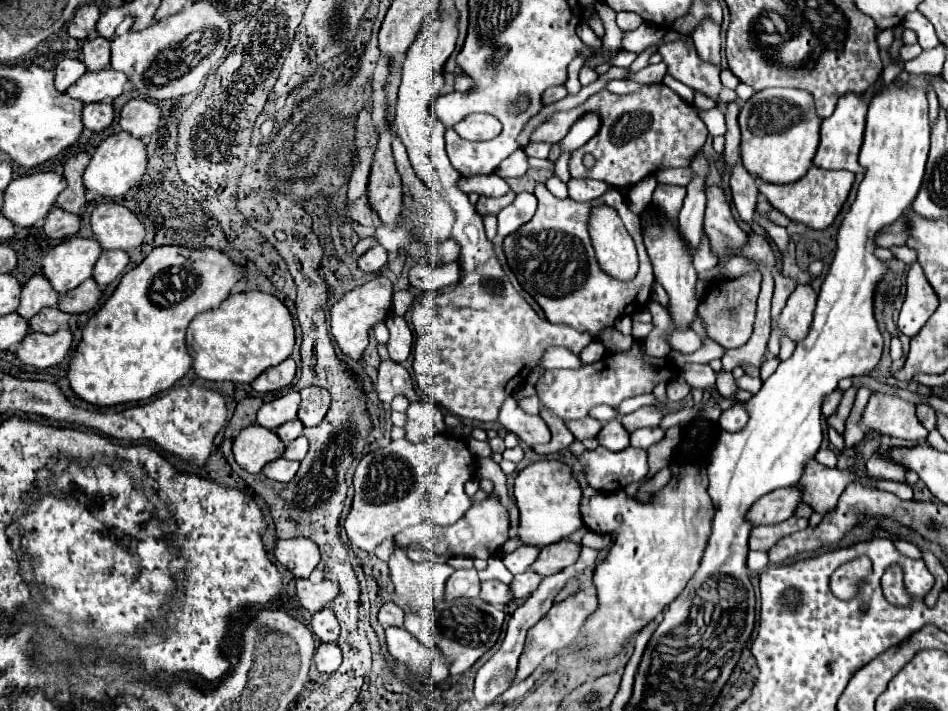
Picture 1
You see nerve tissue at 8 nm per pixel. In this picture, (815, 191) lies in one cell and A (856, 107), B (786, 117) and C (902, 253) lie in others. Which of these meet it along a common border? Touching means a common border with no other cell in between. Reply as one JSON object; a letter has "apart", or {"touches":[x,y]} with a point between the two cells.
{"A":{"touches":[833,169]},"B":{"touches":[787,182]},"C":"apart"}

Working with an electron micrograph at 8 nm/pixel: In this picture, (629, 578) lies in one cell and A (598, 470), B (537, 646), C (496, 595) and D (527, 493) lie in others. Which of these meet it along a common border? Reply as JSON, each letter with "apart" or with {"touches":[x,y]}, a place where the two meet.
{"A":{"touches":[610,492]},"B":{"touches":[587,617]},"C":"apart","D":{"touches":[581,513]}}

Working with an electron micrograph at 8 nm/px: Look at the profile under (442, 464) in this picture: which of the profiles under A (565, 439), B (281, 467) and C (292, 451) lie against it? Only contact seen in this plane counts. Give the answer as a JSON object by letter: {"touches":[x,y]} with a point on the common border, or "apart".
{"A":"apart","B":"apart","C":"apart"}

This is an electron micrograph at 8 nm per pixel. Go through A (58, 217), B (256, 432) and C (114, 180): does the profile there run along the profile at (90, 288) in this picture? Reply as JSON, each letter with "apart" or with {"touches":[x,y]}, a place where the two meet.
{"A":"apart","B":"apart","C":"apart"}

